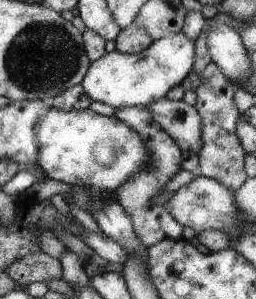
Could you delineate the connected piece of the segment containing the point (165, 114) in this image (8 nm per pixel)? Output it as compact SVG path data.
M165 96L147 104L152 120L177 144L180 150L192 151L197 155L201 149L200 117L195 106L187 105L183 100L169 101Z

